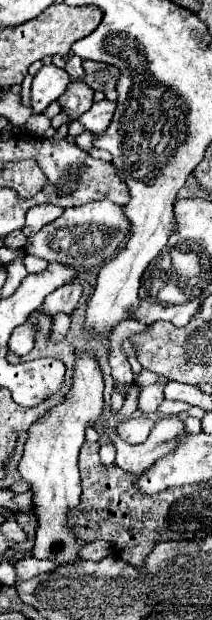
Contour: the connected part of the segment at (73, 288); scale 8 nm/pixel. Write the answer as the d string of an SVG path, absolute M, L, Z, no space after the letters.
M68 283L68 285L62 285L60 289L56 289L54 293L48 295L48 303L46 303L46 309L42 309L48 317L54 317L56 313L60 311L66 311L68 315L74 311L76 303L80 301L80 295L82 295L82 287L76 285L76 283Z

